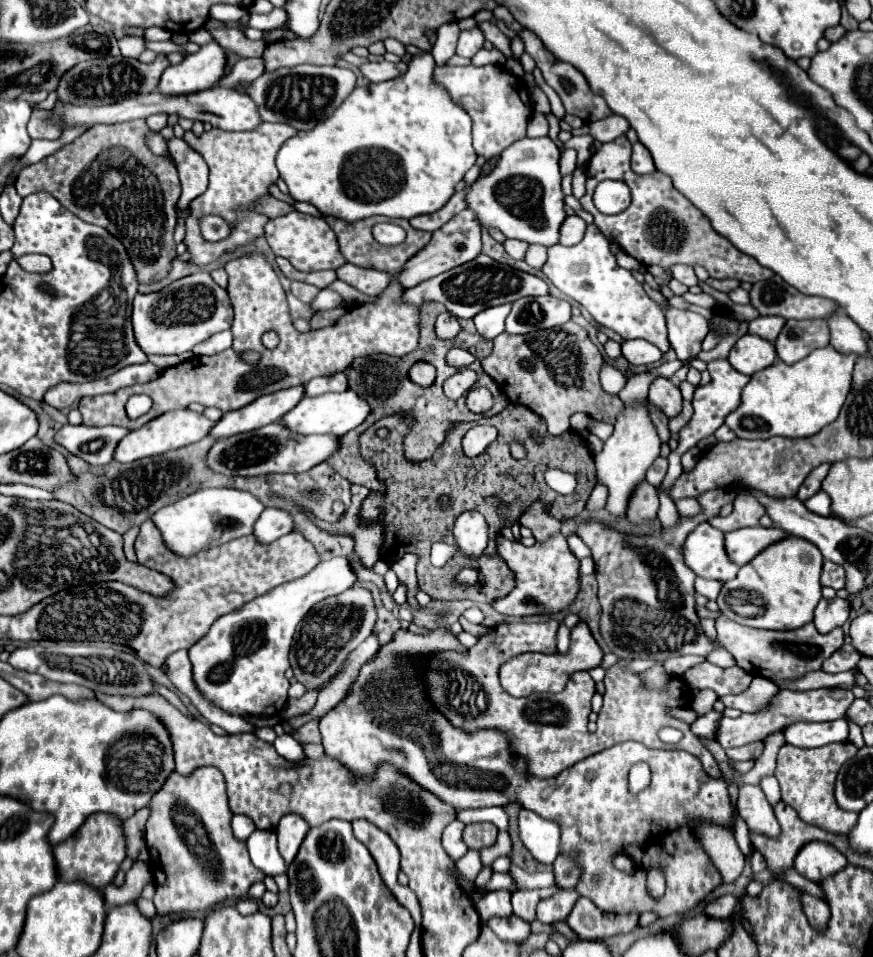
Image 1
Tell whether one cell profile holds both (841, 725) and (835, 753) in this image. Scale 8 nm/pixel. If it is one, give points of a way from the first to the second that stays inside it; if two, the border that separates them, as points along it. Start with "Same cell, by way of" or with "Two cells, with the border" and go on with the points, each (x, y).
Two cells, with the border (786, 743), (796, 746), (796, 748), (810, 749), (838, 742), (846, 743), (848, 741)

